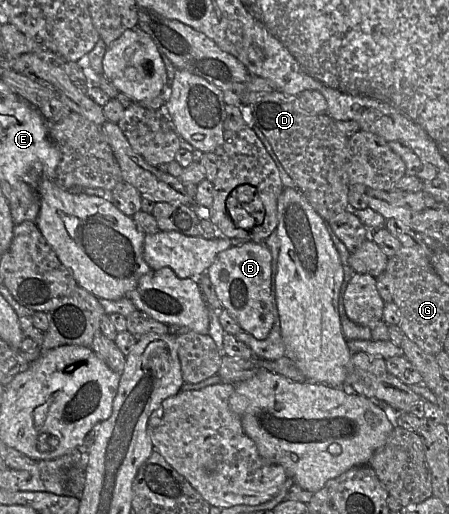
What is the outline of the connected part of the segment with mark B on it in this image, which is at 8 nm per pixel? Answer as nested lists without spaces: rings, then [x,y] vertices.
[[[246,241],[217,254],[206,271],[222,308],[239,324],[242,331],[258,340],[267,338],[274,324],[271,294],[272,253],[265,243]]]

